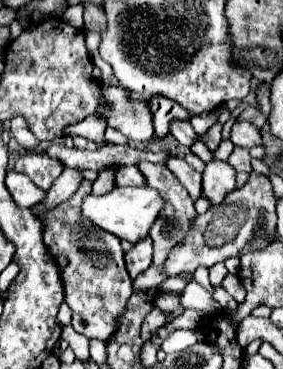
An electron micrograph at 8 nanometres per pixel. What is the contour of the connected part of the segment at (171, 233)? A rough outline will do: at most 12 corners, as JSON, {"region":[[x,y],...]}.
{"region":[[140,160],[146,184],[166,200],[152,226],[154,262],[134,280],[146,292],[196,218],[194,202],[166,164]]}

